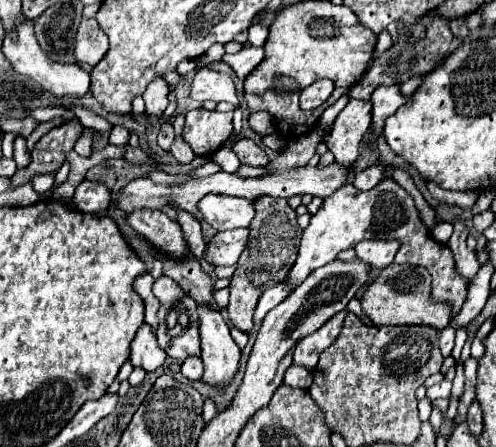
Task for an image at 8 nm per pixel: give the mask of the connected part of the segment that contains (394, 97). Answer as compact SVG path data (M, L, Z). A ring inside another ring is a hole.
M379 86L379 90L375 90L375 94L371 96L371 130L373 130L373 138L377 138L383 132L383 122L387 116L395 114L395 110L399 106L403 106L403 96L399 92L399 86Z

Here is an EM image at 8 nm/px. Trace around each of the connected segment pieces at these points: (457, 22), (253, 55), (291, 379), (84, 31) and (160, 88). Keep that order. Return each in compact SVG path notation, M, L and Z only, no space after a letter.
M467 16L455 18L450 21L451 32L453 32L455 38L465 38L468 35L469 30L466 27L466 22Z
M251 46L251 48L239 50L237 54L225 54L223 62L227 62L235 70L235 74L239 78L247 78L261 64L263 56L265 56L265 50L263 48Z
M291 364L287 368L287 372L285 372L285 384L289 384L291 388L303 388L303 390L307 390L313 384L311 370L303 368L303 366L297 366L297 364Z
M83 18L79 30L77 30L77 40L75 40L75 58L79 62L87 62L95 66L109 50L109 38L103 34L95 18Z
M157 78L153 80L147 90L143 92L143 100L145 100L145 112L149 116L163 116L163 110L167 108L169 100L167 100L167 94L169 94L169 88L165 84L163 78Z

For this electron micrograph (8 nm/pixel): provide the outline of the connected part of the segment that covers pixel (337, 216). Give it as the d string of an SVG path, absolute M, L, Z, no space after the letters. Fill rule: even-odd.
M385 178L375 188L361 192L353 184L341 186L335 194L323 200L319 212L311 218L311 224L303 230L303 238L299 244L299 256L295 266L291 268L287 282L291 286L299 286L315 268L325 266L337 258L337 254L345 248L353 248L363 238L373 238L377 232L379 238L401 240L401 246L394 258L394 263L425 266L433 276L433 294L441 302L449 302L453 308L453 316L461 310L467 298L469 282L455 270L453 252L427 236L427 226L419 218L419 210L407 190L403 190L391 178Z

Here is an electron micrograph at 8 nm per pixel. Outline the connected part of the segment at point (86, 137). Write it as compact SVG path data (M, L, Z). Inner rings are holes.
M85 128L83 134L79 136L79 140L75 142L75 152L79 156L91 156L91 152L93 152L91 142L93 142L93 132L91 132L91 128Z

